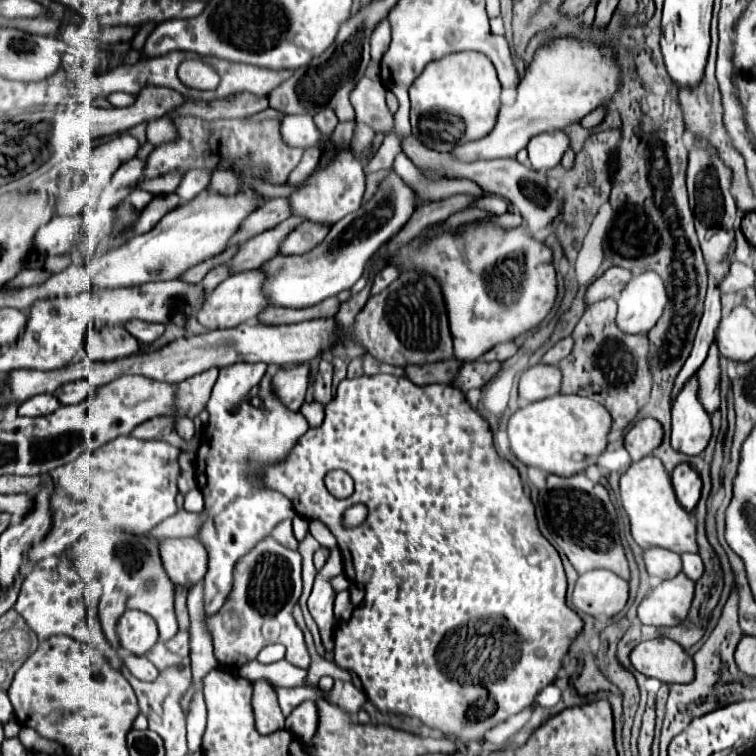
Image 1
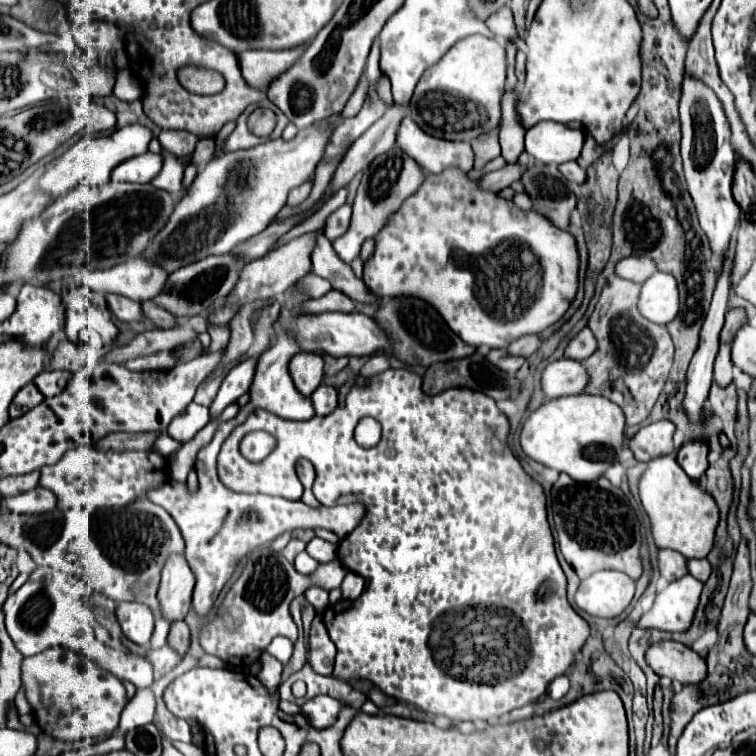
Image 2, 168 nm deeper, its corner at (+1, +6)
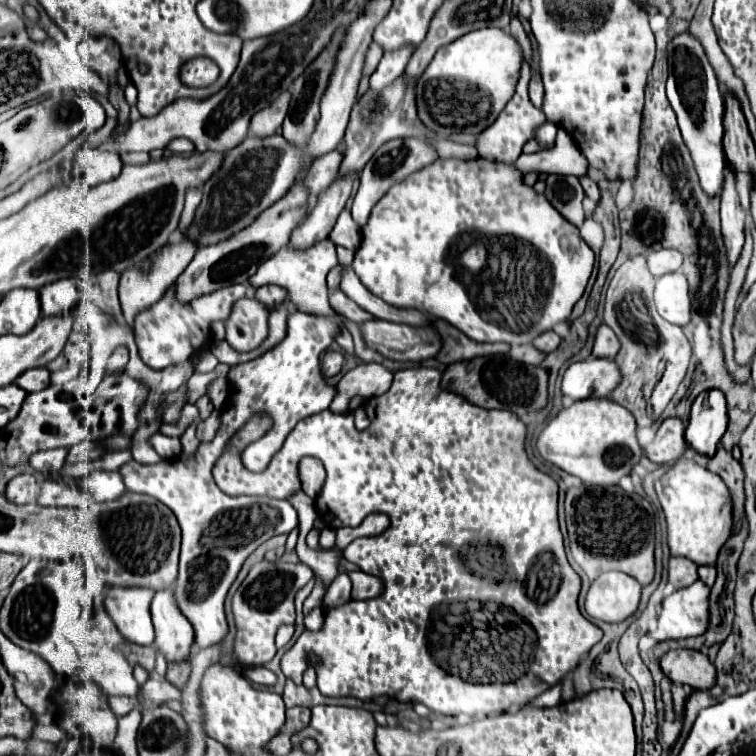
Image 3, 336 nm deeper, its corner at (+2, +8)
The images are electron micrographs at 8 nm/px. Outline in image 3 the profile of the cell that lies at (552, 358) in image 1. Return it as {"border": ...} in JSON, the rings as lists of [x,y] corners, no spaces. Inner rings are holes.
{"border":[[[600,325],[598,333],[596,333],[596,341],[594,341],[594,355],[614,359],[618,355],[618,351],[620,351],[618,335],[608,325]]]}

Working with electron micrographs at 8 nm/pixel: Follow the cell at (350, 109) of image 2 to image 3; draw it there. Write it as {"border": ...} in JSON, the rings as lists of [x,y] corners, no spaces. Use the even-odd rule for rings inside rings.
{"border":[[[376,43],[370,45],[370,51],[368,51],[368,55],[366,55],[366,69],[364,69],[364,75],[372,75],[372,73],[376,71],[382,53],[384,53],[384,51],[380,51],[380,47],[376,47]]]}

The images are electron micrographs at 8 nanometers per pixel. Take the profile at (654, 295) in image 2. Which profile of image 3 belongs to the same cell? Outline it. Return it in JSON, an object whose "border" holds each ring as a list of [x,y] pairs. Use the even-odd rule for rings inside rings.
{"border":[[[668,273],[656,281],[654,303],[658,313],[674,325],[684,327],[692,319],[688,281],[684,279],[682,273]]]}

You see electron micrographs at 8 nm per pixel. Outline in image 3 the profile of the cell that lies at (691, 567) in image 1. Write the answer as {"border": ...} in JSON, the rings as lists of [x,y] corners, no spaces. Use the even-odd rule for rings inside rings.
{"border":[[[700,565],[698,573],[700,573],[700,581],[704,581],[708,587],[712,587],[712,583],[716,581],[716,567],[712,567],[712,565]]]}

